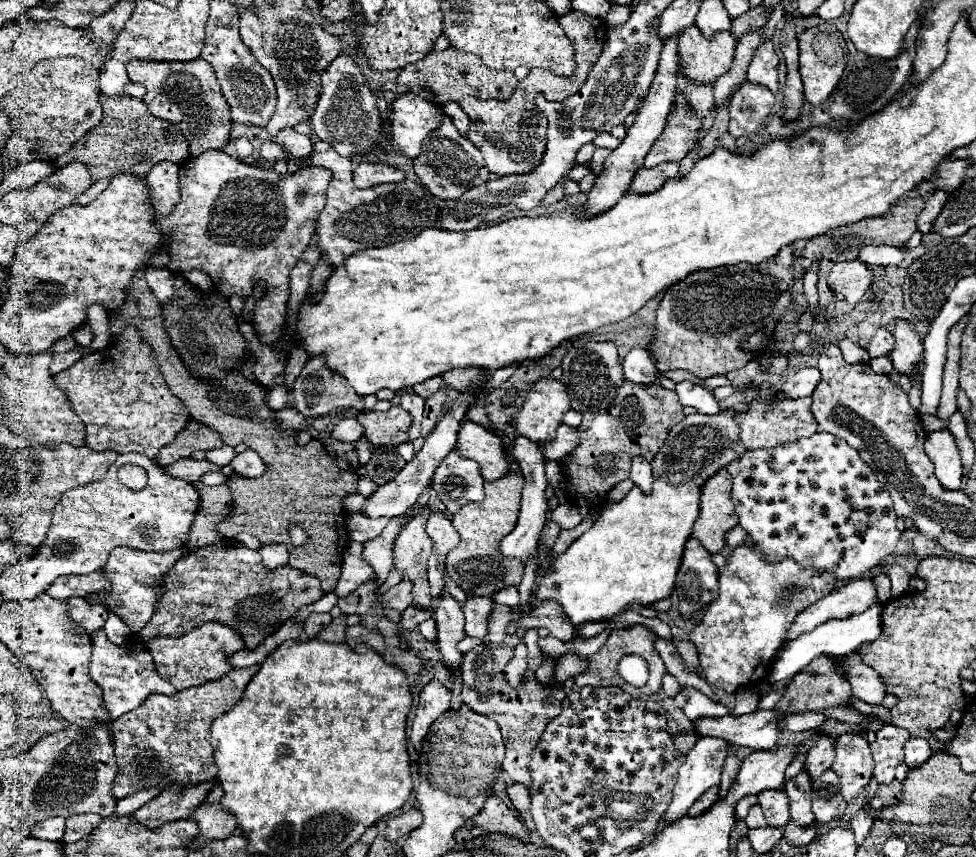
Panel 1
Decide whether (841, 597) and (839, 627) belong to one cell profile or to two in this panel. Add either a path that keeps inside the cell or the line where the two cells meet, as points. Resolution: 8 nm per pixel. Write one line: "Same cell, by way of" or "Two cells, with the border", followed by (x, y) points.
Two cells, with the border (812, 631), (820, 626), (820, 624), (825, 624), (831, 619), (858, 615), (865, 612), (868, 608)

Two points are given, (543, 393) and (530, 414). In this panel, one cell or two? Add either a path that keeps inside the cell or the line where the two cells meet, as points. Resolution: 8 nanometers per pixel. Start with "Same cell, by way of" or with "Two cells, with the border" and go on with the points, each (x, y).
Same cell, by way of (529, 412)

